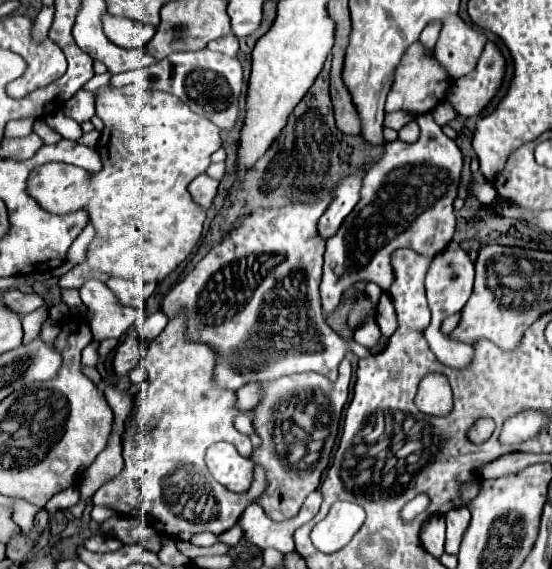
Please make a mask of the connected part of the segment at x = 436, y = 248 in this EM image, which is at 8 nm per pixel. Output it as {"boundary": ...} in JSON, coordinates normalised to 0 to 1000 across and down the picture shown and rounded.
{"boundary":[[[781,200],[752,207],[763,239],[748,253],[726,246],[697,257],[694,278],[665,302],[654,327],[647,366],[618,394],[614,408],[592,422],[589,467],[582,492],[582,534],[589,552],[614,538],[629,506],[647,496],[679,496],[705,510],[716,492],[708,446],[719,436],[745,436],[766,450],[788,450],[821,418],[824,373],[821,351],[839,299],[839,271],[824,246],[810,243]]]}

